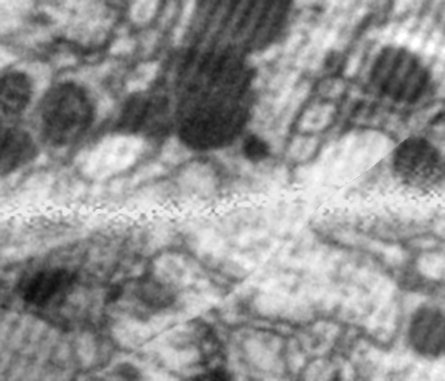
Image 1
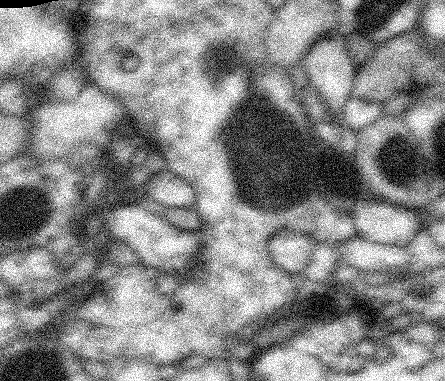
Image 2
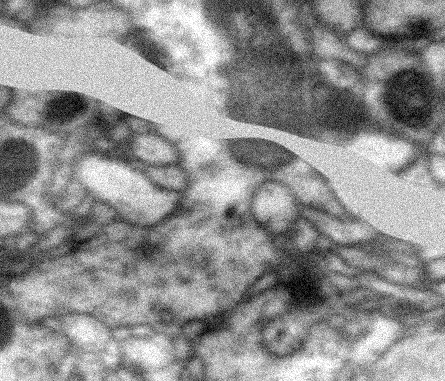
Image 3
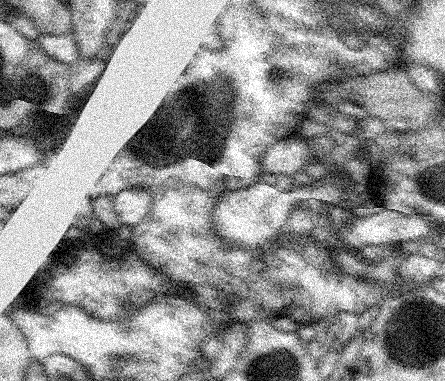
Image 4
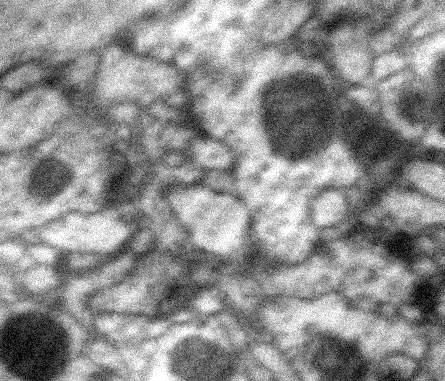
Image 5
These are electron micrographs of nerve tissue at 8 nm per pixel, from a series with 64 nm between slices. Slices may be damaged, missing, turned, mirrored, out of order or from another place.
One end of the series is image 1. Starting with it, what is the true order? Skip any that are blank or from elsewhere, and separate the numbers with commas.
1, 3, 2, 4, 5

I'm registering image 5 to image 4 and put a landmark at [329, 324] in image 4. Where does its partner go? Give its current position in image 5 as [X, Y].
[135, 324]

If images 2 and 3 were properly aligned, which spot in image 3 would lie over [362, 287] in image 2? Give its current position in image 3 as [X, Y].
[342, 263]

